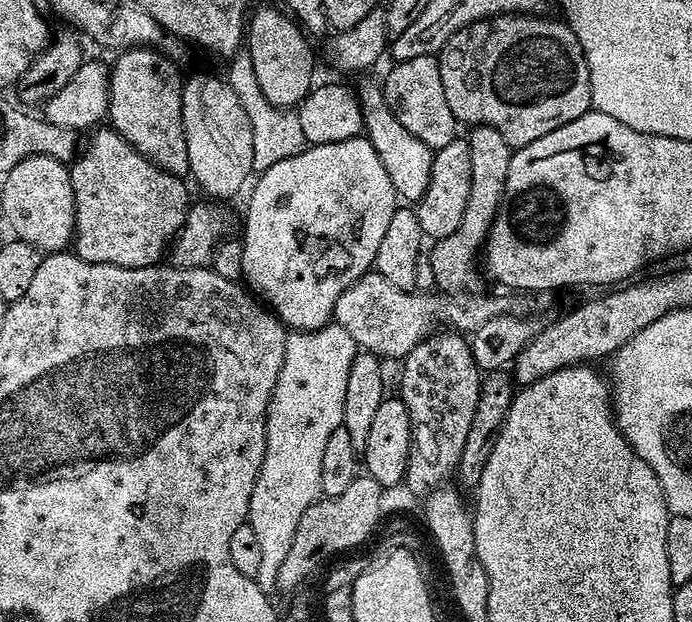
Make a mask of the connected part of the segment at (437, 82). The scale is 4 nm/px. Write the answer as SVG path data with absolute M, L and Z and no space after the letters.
M436 56L410 58L391 66L393 68L389 70L388 77L382 80L382 87L384 102L390 106L394 118L398 118L398 122L402 122L402 126L406 126L414 138L422 138L422 142L434 150L452 146L457 139L458 121L446 103L446 90L442 90L439 59Z

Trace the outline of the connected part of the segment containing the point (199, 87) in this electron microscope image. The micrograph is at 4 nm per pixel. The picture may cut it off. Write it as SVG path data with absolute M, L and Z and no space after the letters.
M192 76L183 81L182 87L182 126L186 134L188 172L200 183L202 191L212 196L232 196L244 183L249 183L254 172L254 134L250 119L227 79Z

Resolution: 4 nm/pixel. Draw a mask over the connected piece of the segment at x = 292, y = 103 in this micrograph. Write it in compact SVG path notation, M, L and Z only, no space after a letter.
M283 7L260 8L251 13L246 24L246 51L253 62L259 89L267 102L280 109L295 109L314 87L312 71L316 60L312 57L313 41Z

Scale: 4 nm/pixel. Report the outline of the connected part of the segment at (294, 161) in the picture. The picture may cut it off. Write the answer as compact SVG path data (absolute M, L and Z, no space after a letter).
M361 134L354 138L346 138L342 142L326 142L325 144L313 144L304 152L295 154L294 157L284 158L275 162L269 169L259 173L251 185L252 193L248 196L248 209L244 212L244 236L242 235L242 280L245 285L271 311L275 312L280 323L289 329L298 332L312 332L316 328L322 328L333 319L334 310L338 298L358 278L375 265L378 246L382 243L382 237L390 226L390 218L394 218L398 207L398 197L394 186L390 186L390 178L386 175L386 169L382 167L382 161L378 158L378 150Z

